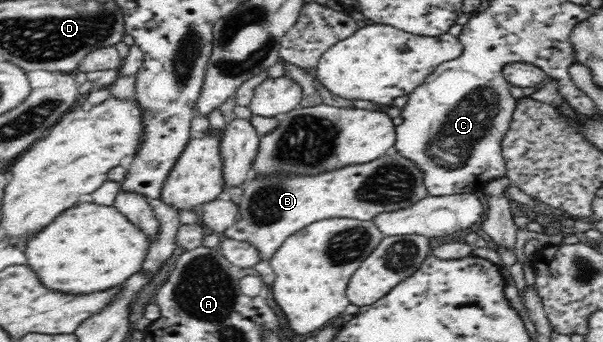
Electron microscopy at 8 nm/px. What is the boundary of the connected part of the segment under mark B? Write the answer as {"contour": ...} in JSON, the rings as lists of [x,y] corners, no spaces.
{"contour":[[[394,149],[369,163],[318,174],[263,174],[242,187],[243,195],[238,205],[239,220],[225,231],[225,235],[232,240],[250,243],[258,249],[261,261],[253,268],[264,283],[270,285],[275,280],[270,257],[288,237],[306,225],[328,217],[353,217],[366,221],[381,213],[409,208],[430,196],[425,183],[426,176],[422,168]]]}

